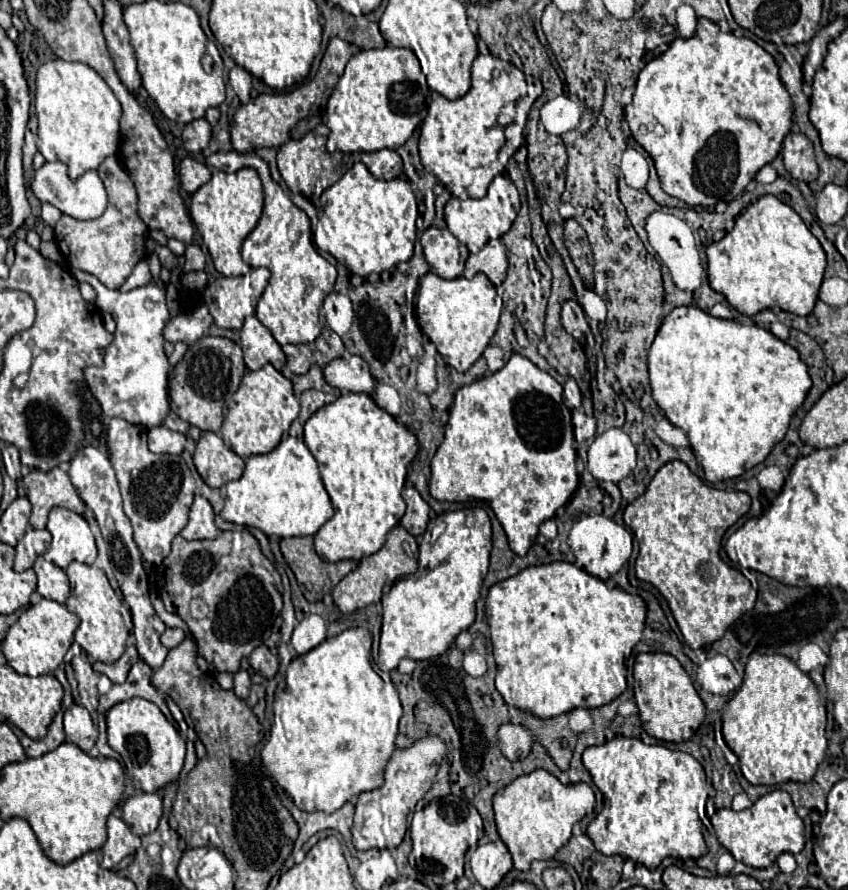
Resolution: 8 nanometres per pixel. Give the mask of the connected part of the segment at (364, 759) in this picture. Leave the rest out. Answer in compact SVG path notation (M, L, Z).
M380 626L374 628L371 634L365 628L349 628L339 636L327 638L321 646L309 650L309 654L297 656L287 668L284 685L279 685L275 691L273 728L269 740L261 748L261 760L275 782L287 790L295 806L303 812L319 810L331 814L361 792L383 786L383 772L395 750L403 712L393 683L383 682L371 668L371 656L376 662L380 643Z

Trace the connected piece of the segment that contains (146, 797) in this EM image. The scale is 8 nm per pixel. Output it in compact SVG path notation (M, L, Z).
M139 792L125 800L123 804L123 820L137 836L145 836L153 832L163 814L163 802L157 794Z

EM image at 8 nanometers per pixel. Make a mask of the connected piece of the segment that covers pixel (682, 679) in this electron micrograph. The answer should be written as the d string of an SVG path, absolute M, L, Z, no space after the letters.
M663 652L637 654L633 668L633 678L637 683L633 687L634 698L645 732L649 736L653 736L657 740L665 740L665 742L685 742L685 740L689 740L705 718L705 704L699 698L697 690L693 688L693 682L687 676L685 668L679 664L679 660L673 658L671 654L663 654Z

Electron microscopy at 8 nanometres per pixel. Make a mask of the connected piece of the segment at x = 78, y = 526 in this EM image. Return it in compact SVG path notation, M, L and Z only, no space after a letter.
M53 508L49 512L47 530L53 536L51 548L45 552L45 558L49 562L59 568L67 568L69 562L95 562L95 536L81 514L67 508Z

